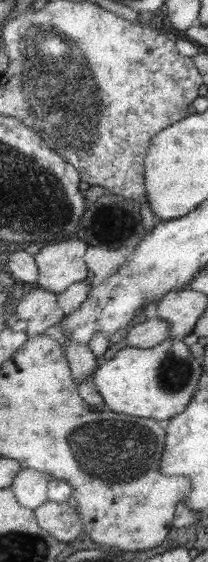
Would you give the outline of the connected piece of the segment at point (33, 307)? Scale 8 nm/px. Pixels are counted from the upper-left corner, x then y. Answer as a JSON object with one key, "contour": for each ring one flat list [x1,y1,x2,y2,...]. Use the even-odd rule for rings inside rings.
{"contour":[[37,286,28,288,16,307,16,317,27,322,28,336,52,332,64,316,57,294]]}

